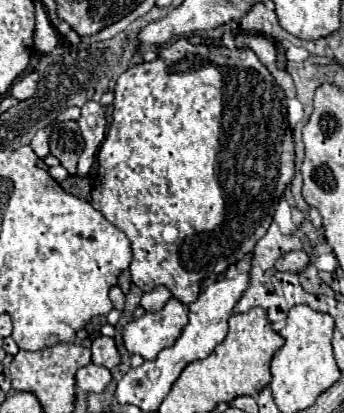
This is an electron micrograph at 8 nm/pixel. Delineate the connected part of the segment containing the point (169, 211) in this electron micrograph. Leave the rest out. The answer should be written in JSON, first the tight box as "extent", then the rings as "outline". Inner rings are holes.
{"extent":[92,37,294,305],"outline":[[[182,37],[168,47],[162,47],[156,61],[132,65],[128,71],[124,71],[116,81],[114,95],[114,121],[98,149],[98,177],[92,189],[92,207],[98,209],[118,229],[122,229],[130,239],[132,261],[128,269],[132,275],[132,283],[142,291],[152,291],[158,285],[164,285],[174,299],[190,305],[200,295],[200,285],[204,279],[208,279],[210,275],[222,275],[230,265],[250,253],[258,239],[264,237],[272,223],[276,203],[294,177],[294,139],[286,119],[286,95],[278,87],[270,71],[258,61],[254,51],[228,51],[224,47],[192,45]]]}

